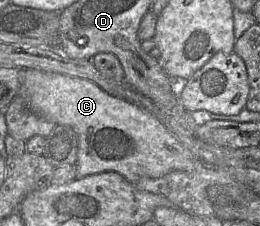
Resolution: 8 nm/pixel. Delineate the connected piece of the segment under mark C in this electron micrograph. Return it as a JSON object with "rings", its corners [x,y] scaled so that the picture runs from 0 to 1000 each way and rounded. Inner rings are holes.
{"rings":[[[146,305],[85,310],[85,372],[69,420],[115,482],[212,553],[269,558],[300,597],[288,792],[438,757],[500,810],[523,810],[554,783],[612,788],[662,757],[735,757],[773,717],[600,518],[508,456],[412,416],[365,367]]]}

